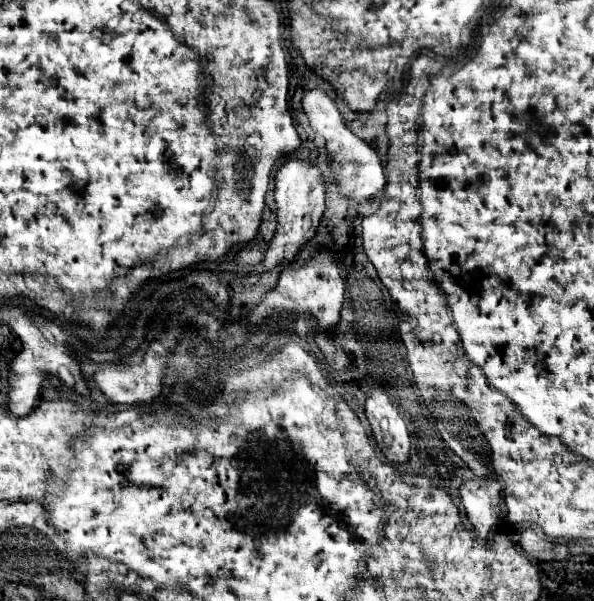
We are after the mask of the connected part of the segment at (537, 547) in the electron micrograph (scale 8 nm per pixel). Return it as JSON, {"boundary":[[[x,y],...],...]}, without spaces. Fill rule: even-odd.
{"boundary":[[[525,530],[521,534],[519,544],[535,560],[565,560],[571,556],[571,550],[567,544],[551,544],[549,540],[539,538],[533,530]]]}

